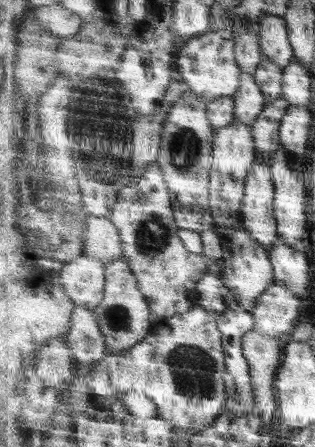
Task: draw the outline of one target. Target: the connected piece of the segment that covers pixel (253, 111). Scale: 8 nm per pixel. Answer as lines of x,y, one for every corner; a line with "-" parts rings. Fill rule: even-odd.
244,73
239,92
234,95
236,98
236,120
254,125
260,114
268,104
264,90
256,81
255,74

